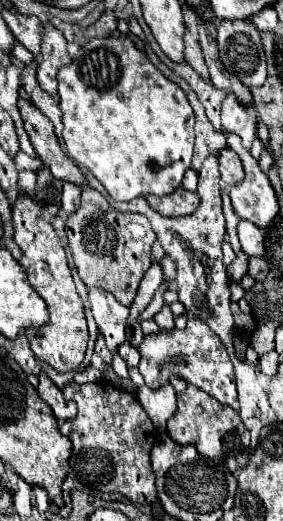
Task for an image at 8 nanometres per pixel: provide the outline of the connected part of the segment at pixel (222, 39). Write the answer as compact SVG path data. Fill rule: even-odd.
M221 20L217 26L217 46L223 66L229 74L239 78L247 88L263 86L263 82L267 80L265 50L261 44L261 34L251 20Z

